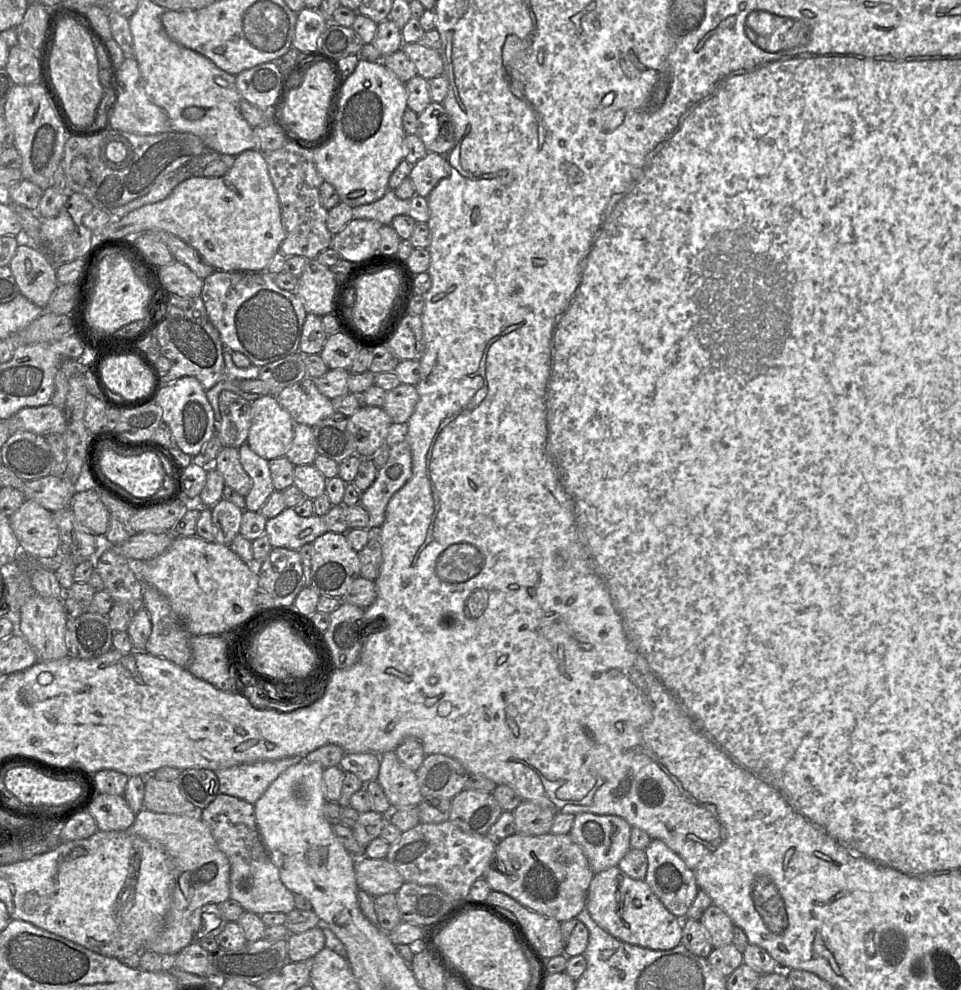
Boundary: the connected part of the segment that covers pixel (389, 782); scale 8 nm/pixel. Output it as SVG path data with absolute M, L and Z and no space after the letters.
M395 750L380 756L378 783L384 790L392 809L417 806L422 800L416 771L398 759Z

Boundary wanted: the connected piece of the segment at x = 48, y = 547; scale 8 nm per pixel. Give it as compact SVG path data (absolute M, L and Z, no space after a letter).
M25 499L9 519L23 556L46 558L58 553L61 539L53 512Z

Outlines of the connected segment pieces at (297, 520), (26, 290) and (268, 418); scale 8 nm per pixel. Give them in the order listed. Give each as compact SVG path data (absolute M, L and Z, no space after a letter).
M286 507L280 514L266 522L265 535L272 547L297 550L327 532L323 516L299 516L293 508Z
M21 243L9 268L15 278L19 294L35 305L45 308L59 284L54 266L38 249Z
M276 395L261 396L251 402L251 425L246 443L267 461L284 457L291 446L295 424Z

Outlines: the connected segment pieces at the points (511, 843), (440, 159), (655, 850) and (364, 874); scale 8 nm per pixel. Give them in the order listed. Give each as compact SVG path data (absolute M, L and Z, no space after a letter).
M515 833L497 843L494 857L484 878L492 891L504 893L528 909L562 923L576 919L577 915L584 910L593 876L594 872L581 847L569 834L547 833L526 836Z
M428 152L418 160L410 172L416 195L427 197L438 182L449 175L449 164L445 155Z
M652 839L645 854L648 865L644 881L669 912L679 919L685 918L699 890L693 872L684 860L661 840Z
M357 858L355 873L358 888L373 897L396 893L405 883L396 867L387 858Z

